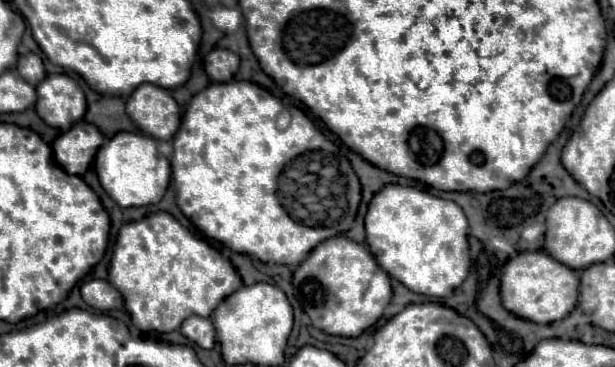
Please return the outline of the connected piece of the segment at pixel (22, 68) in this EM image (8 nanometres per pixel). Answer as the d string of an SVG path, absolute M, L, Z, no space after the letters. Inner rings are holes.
M25 53L19 57L19 63L17 63L17 71L23 79L27 79L27 83L31 85L37 85L45 79L45 67L43 67L43 61L39 55L35 53Z

